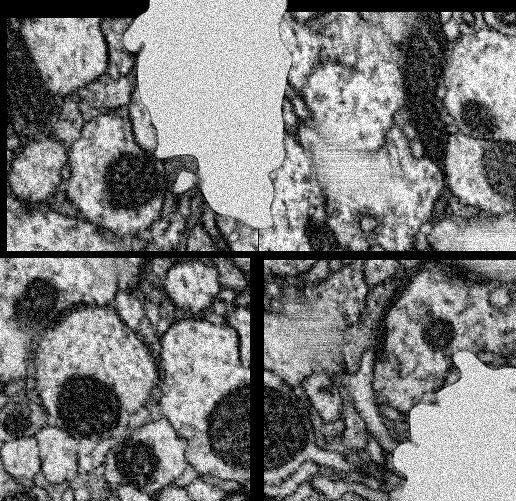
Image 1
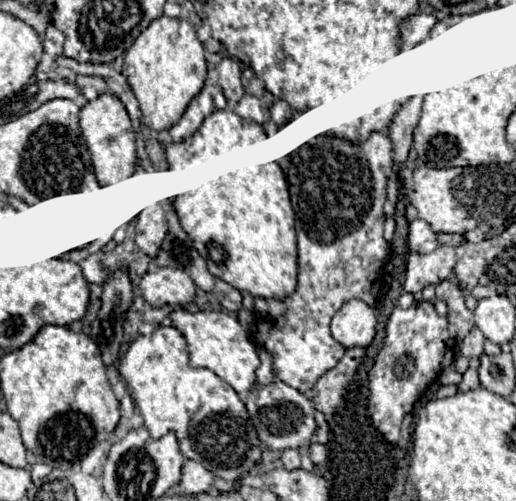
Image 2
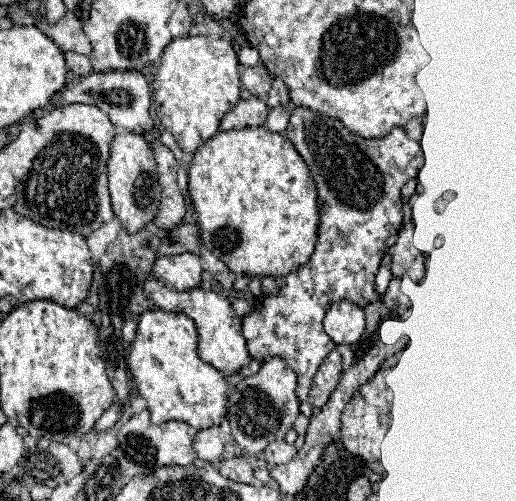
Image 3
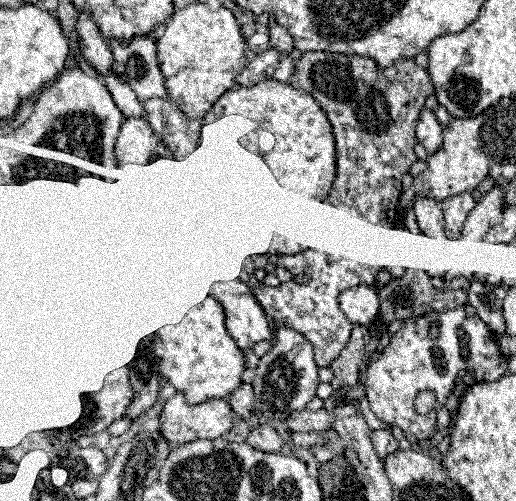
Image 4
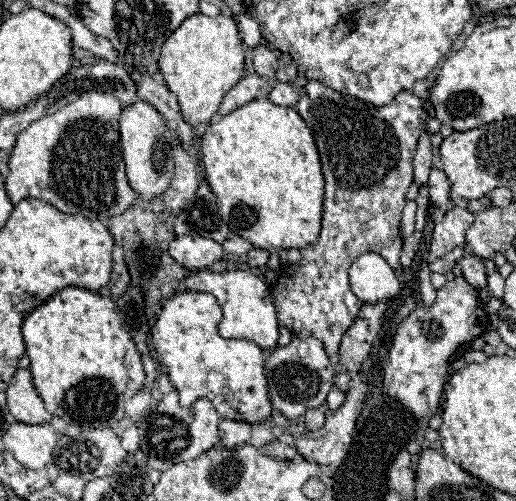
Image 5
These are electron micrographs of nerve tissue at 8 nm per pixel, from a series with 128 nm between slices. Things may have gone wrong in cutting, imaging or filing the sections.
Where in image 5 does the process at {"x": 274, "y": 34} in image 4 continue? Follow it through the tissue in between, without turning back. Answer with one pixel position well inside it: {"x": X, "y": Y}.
{"x": 287, "y": 73}

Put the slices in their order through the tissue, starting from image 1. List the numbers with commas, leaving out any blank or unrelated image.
1, 2, 5, 3, 4

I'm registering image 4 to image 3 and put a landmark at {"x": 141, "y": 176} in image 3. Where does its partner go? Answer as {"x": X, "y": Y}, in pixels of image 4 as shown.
{"x": 153, "y": 148}

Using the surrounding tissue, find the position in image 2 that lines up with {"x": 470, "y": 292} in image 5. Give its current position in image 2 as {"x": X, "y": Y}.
{"x": 442, "y": 324}

